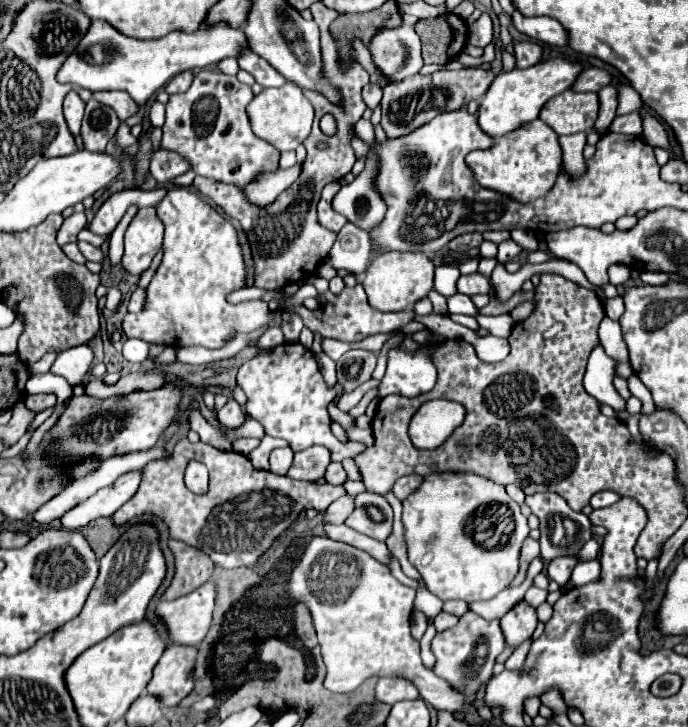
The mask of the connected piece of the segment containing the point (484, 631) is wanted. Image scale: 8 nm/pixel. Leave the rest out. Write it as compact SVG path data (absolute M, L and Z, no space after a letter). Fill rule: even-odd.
M466 612L458 624L450 630L438 632L432 640L432 652L436 656L436 668L434 674L448 680L452 688L464 692L468 700L476 698L476 692L480 684L488 682L492 676L492 666L496 658L504 650L504 634L500 632L500 622L498 620L484 620L474 612Z

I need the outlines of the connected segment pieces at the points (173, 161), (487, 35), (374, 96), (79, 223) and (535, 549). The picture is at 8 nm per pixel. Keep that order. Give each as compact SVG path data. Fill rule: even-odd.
M160 148L158 152L152 154L150 174L156 178L158 184L166 184L166 182L174 180L176 176L180 176L180 174L184 174L188 170L190 170L190 162L184 160L184 158L180 158L172 150Z
M482 14L474 24L468 26L468 44L472 46L488 46L492 42L492 18L490 14Z
M366 84L366 86L362 88L362 98L364 98L366 106L374 110L374 108L380 104L380 98L382 98L382 90L380 90L376 84Z
M82 212L82 214L72 214L72 216L66 218L64 224L60 226L58 236L56 236L56 242L58 242L60 246L64 246L64 244L68 244L68 242L76 242L78 232L80 232L86 224L88 224L88 222L86 222L84 212Z
M528 538L522 546L522 552L520 552L520 572L516 576L516 580L512 582L512 586L520 586L524 580L526 580L526 572L528 572L528 566L534 558L540 556L540 546L538 546L538 540L534 538Z

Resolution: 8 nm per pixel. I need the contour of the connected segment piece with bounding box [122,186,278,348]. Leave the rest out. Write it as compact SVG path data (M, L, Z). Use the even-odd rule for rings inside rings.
M172 188L158 206L158 216L164 222L164 260L148 286L148 300L144 310L136 320L124 320L122 328L128 338L138 338L144 342L160 342L172 348L184 346L204 346L204 348L222 348L224 340L234 332L252 332L262 326L274 326L278 322L276 314L270 314L268 304L262 300L244 302L232 306L226 302L226 294L244 286L244 260L238 244L234 226L208 202L204 202L190 188Z

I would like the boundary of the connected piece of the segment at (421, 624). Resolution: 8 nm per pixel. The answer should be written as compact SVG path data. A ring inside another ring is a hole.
M413 609L411 619L411 634L419 641L423 637L427 628L426 617L422 612Z

